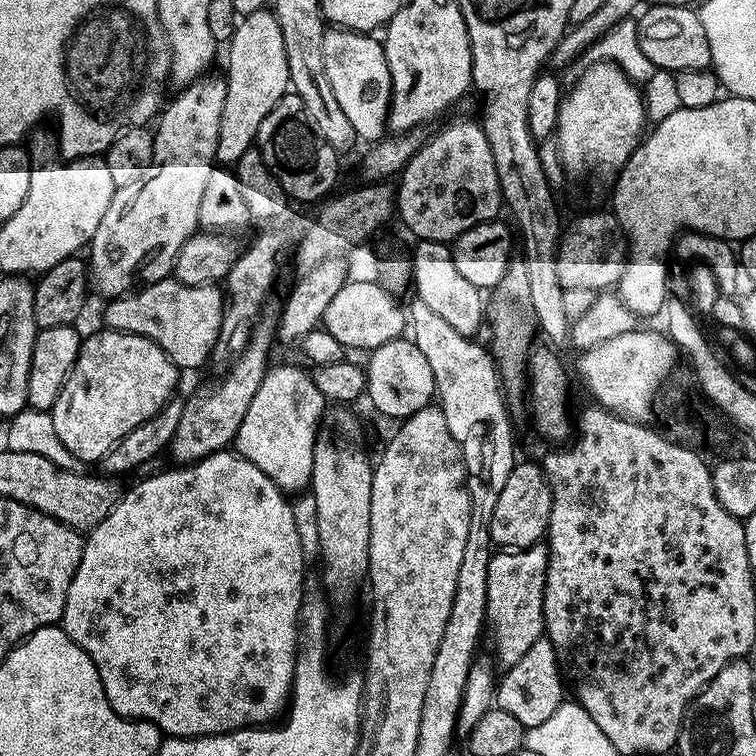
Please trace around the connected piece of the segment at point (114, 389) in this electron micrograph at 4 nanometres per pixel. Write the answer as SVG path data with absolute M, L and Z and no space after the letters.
M103 330L85 339L80 345L80 353L58 394L52 407L51 418L54 422L54 434L70 450L78 462L88 464L103 461L111 448L116 447L142 422L163 410L164 405L173 399L178 369L171 358L153 342L141 336L131 336L128 332Z

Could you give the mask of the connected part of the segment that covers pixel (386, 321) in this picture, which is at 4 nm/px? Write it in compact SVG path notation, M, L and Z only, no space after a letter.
M344 282L335 289L333 298L323 316L322 328L346 350L368 348L379 350L399 341L406 332L406 316L395 304L393 297L377 284L352 284Z

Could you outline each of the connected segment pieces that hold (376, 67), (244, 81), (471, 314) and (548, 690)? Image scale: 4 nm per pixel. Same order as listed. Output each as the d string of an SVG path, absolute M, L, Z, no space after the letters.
M328 30L324 33L324 78L328 81L335 102L341 107L355 135L367 142L379 142L385 139L388 127L388 104L392 101L392 83L390 72L386 66L383 47L372 41L373 37L358 32L346 32L343 30Z
M272 10L252 12L237 23L231 40L227 41L226 102L222 106L222 122L218 126L216 159L221 165L234 166L255 145L258 126L273 115L284 95L289 95L286 50L282 30Z
M424 246L416 257L411 257L411 287L416 287L415 299L426 306L426 310L430 310L433 315L442 318L442 322L446 326L450 326L450 330L461 334L476 334L479 328L485 323L485 297L482 295L481 289L470 286L468 282L463 280L453 266L452 257L447 251L443 252L440 246Z
M547 638L534 642L534 646L530 646L530 650L526 650L518 662L514 662L514 666L506 669L503 673L505 676L499 677L495 698L498 708L512 714L525 730L546 722L546 718L550 718L550 714L554 714L562 702L563 696L560 695L564 688L560 685L559 667L561 665L551 642Z

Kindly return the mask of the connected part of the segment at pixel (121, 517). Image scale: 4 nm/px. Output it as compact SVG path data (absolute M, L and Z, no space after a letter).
M223 450L215 452L196 463L187 466L173 467L173 472L160 472L157 476L148 476L145 480L140 480L132 489L125 491L120 497L120 501L113 506L110 514L99 526L87 533L82 550L82 558L78 562L78 570L70 582L70 590L66 594L66 606L64 607L64 618L62 627L74 643L82 649L85 654L94 662L98 674L102 678L102 686L106 690L106 698L110 702L112 709L119 716L129 720L148 720L156 724L161 733L172 738L195 738L198 736L220 736L223 732L236 732L239 728L255 728L257 726L268 726L277 719L276 715L283 713L290 703L290 693L292 691L292 677L296 675L296 642L298 639L298 625L300 623L300 605L306 599L304 593L304 565L306 559L302 552L302 545L298 540L297 527L294 526L294 514L292 505L286 499L285 493L280 491L262 470L249 460L244 460L235 451Z

